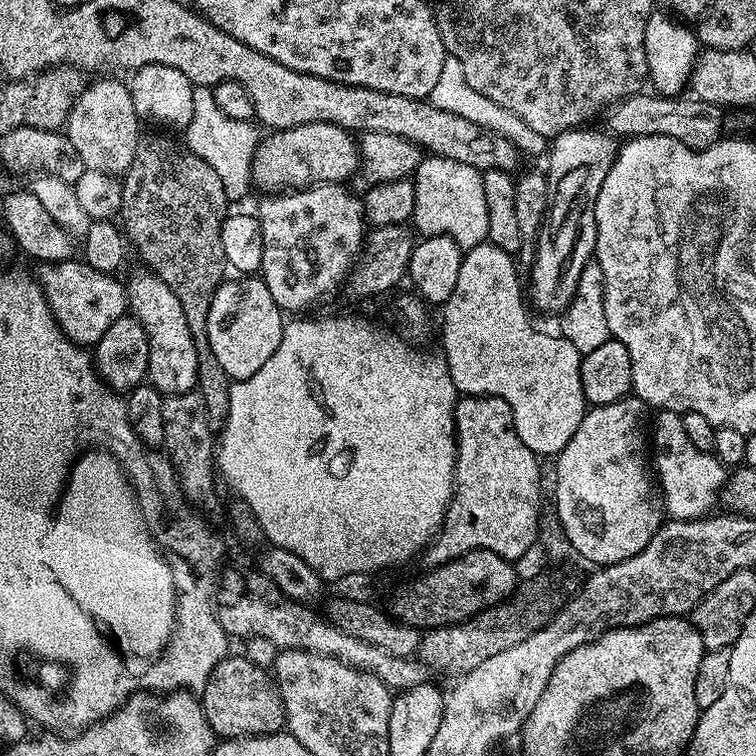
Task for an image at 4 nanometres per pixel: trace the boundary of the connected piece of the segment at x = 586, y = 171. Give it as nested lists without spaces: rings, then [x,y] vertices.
[[[584,126],[569,128],[567,132],[553,136],[550,140],[550,151],[546,156],[548,213],[545,214],[544,224],[536,235],[536,257],[530,266],[530,272],[532,272],[530,304],[535,311],[537,308],[540,312],[563,313],[575,297],[583,268],[593,259],[596,251],[596,199],[598,190],[602,190],[602,182],[606,182],[606,174],[610,174],[612,157],[618,151],[618,140],[607,131],[587,132],[588,130]]]

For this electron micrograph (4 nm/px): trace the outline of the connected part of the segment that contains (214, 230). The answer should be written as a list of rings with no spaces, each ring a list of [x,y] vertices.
[[[141,135],[138,150],[134,150],[134,162],[130,162],[127,172],[122,177],[122,206],[118,213],[122,231],[130,245],[131,251],[140,255],[140,260],[147,271],[152,272],[174,293],[186,314],[186,322],[190,326],[190,334],[194,338],[194,350],[198,354],[198,374],[195,391],[202,394],[202,402],[206,406],[208,424],[213,430],[224,426],[224,418],[228,414],[228,395],[232,384],[221,363],[211,353],[207,340],[207,315],[210,302],[221,281],[225,279],[226,265],[222,250],[222,222],[229,215],[230,201],[226,190],[222,190],[222,178],[198,154],[194,154],[183,143],[175,144],[168,136]]]

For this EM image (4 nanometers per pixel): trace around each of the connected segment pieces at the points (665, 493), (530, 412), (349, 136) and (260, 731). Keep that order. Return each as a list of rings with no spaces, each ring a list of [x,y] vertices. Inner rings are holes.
[[[657,411],[656,425],[650,428],[650,460],[665,513],[673,520],[698,520],[717,507],[726,479],[725,465],[712,452],[698,450],[690,443],[678,412]]]
[[[487,242],[465,251],[454,294],[450,294],[450,298],[442,306],[442,359],[448,365],[448,373],[457,393],[502,398],[514,414],[514,426],[524,445],[538,458],[555,458],[564,449],[566,442],[574,438],[574,430],[578,430],[586,411],[580,373],[582,355],[561,334],[551,336],[548,332],[539,332],[532,325],[532,320],[528,317],[530,308],[526,303],[525,293],[524,296],[520,293],[520,276],[516,273],[516,268],[518,269],[518,264],[513,253]]]
[[[310,122],[306,126],[294,126],[293,128],[281,128],[273,131],[271,134],[265,135],[260,141],[260,145],[256,147],[256,153],[252,159],[252,183],[258,189],[261,188],[261,193],[264,194],[279,194],[289,190],[299,190],[301,188],[311,188],[313,184],[344,184],[353,175],[357,175],[360,167],[360,145],[357,137],[353,133],[348,132],[342,126],[334,126],[326,122]]]
[[[229,654],[210,670],[210,678],[202,689],[202,703],[206,722],[210,722],[220,738],[269,736],[285,727],[283,699],[271,671],[250,662],[242,654]]]

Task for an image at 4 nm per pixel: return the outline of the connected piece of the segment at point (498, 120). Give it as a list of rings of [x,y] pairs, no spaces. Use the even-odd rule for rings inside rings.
[[[445,55],[441,75],[438,77],[437,85],[431,90],[428,101],[440,110],[449,110],[450,113],[458,114],[459,117],[466,118],[467,121],[474,122],[475,125],[482,126],[489,132],[496,132],[506,137],[521,153],[528,152],[532,156],[541,155],[540,157],[547,153],[548,138],[531,129],[518,115],[506,110],[505,107],[498,106],[496,102],[491,102],[490,98],[474,90],[462,73],[461,62],[453,56]]]

